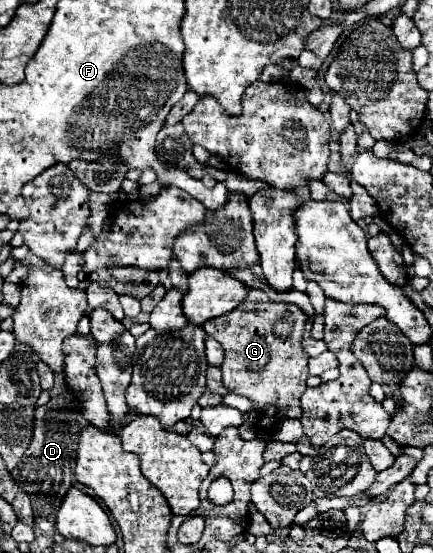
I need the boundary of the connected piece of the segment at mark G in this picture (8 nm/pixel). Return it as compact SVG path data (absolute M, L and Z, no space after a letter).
M248 289L246 299L230 313L210 319L204 327L224 347L222 383L230 393L244 395L254 403L250 415L264 435L274 435L284 419L302 415L300 395L306 389L308 353L302 347L308 315L292 303L276 303L262 289Z

